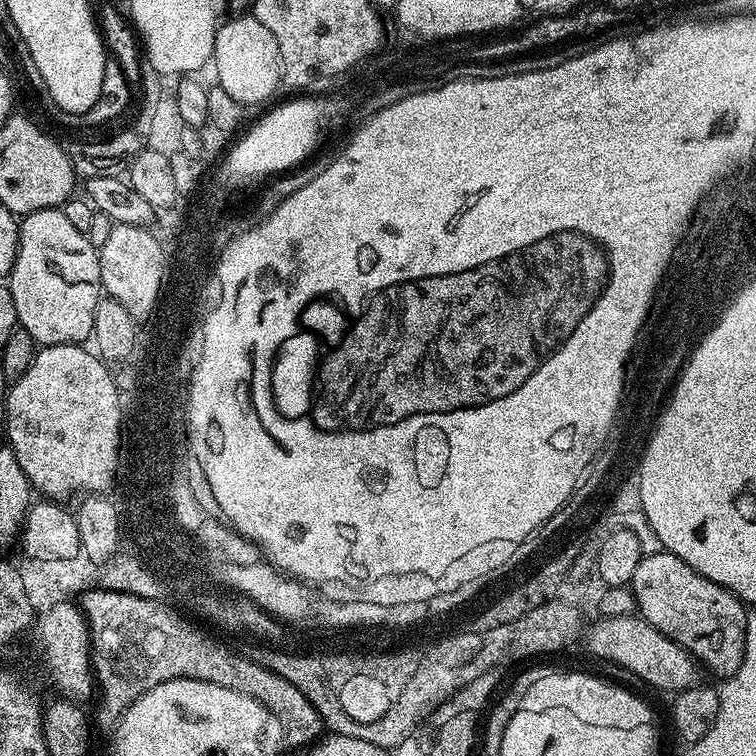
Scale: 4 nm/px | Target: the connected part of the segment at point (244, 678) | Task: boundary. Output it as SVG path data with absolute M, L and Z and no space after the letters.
M96 586L78 596L78 607L88 624L88 647L92 661L92 674L95 687L100 692L100 724L107 730L115 729L116 721L132 701L138 699L146 690L158 686L167 680L190 678L222 686L226 690L238 690L246 694L272 713L277 725L282 729L282 736L294 747L311 746L321 739L325 731L325 719L310 700L294 682L288 681L285 673L275 668L267 668L248 656L239 656L232 648L219 644L212 636L207 636L200 628L195 628L184 616L179 616L168 604L159 604L151 595L116 592L103 586Z

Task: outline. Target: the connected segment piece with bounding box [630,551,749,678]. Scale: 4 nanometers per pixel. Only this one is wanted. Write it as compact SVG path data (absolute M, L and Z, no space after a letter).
M665 551L641 555L630 589L639 615L654 626L654 630L681 644L705 669L712 668L719 678L736 675L746 646L749 613L744 601L721 584L695 572L673 552Z

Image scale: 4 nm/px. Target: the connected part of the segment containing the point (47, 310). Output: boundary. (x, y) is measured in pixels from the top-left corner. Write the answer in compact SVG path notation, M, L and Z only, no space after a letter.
M63 207L30 212L20 220L20 245L12 272L7 281L14 298L14 310L19 327L36 339L37 345L85 343L94 330L94 310L102 299L99 274L99 251L90 241L87 232L77 230L66 219Z

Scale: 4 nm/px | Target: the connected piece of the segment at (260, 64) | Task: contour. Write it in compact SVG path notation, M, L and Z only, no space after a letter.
M255 15L240 16L223 21L215 34L212 54L212 69L218 80L217 85L230 98L246 108L266 101L279 87L283 79L280 51L277 39L267 30Z

